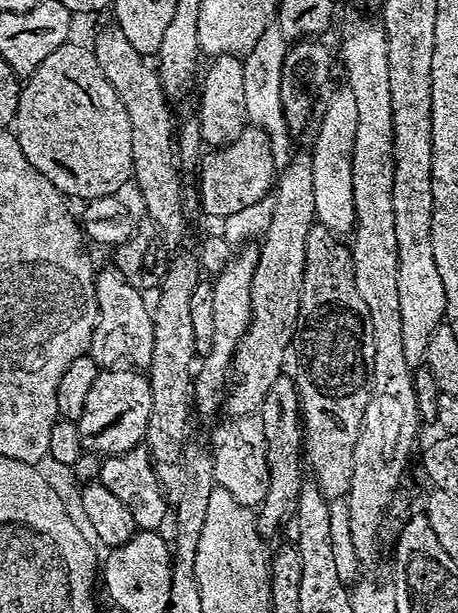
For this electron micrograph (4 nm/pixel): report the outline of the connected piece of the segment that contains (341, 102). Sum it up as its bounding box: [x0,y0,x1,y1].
[311,87,359,235]

